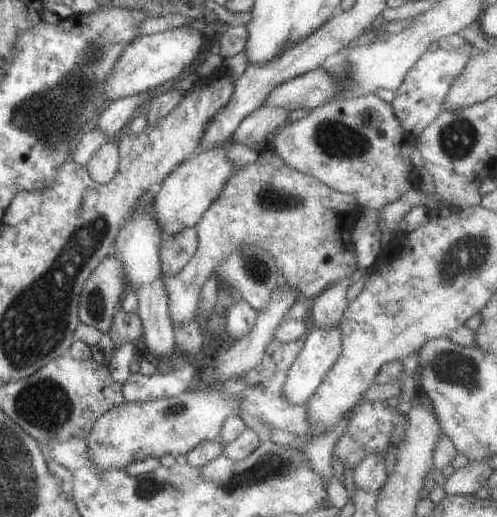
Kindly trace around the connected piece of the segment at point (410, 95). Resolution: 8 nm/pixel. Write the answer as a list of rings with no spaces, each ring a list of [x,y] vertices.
[[[465,44],[455,50],[425,52],[423,56],[417,58],[417,62],[405,72],[403,82],[395,90],[395,98],[389,102],[395,118],[399,120],[401,128],[405,132],[409,132],[413,138],[417,138],[417,134],[423,132],[423,128],[427,128],[433,122],[433,118],[443,110],[441,104],[443,104],[445,94],[449,92],[449,86],[453,84],[455,76],[465,68],[465,64],[469,62],[469,58],[473,54],[475,54],[475,50]]]

